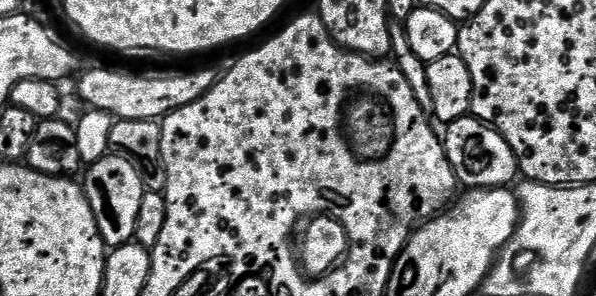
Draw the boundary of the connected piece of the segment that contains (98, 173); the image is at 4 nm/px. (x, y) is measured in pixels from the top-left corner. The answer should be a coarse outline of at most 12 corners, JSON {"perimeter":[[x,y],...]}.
{"perimeter":[[126,157],[84,170],[106,246],[134,240],[147,192]]}

